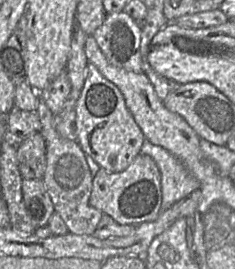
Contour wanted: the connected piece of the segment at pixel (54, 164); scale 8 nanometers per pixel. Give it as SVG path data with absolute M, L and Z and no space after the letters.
M42 98L39 99L36 113L40 120L40 133L46 145L46 167L42 181L53 203L54 211L65 222L68 233L93 235L103 213L89 203L93 176L86 162L85 153L76 140L68 140L58 134L55 129L55 116Z

